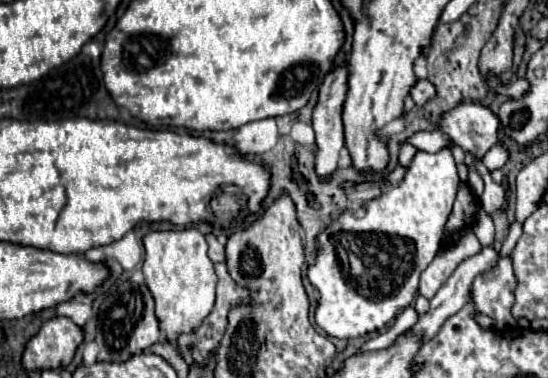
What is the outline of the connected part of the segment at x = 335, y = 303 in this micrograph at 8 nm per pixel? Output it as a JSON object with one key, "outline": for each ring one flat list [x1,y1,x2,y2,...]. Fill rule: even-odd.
{"outline":[[448,148,436,154,418,152,408,166,408,174,398,188,392,188,366,204,366,216,354,218,350,210,342,212,336,220,328,222,328,228,318,236,322,250,316,254,316,264,308,268,308,280,320,292,316,324,334,338,358,338,366,332,376,332,394,320,404,308,408,308,416,294,420,274,440,252,444,226,452,214,452,206,458,194,460,178,456,162]]}

